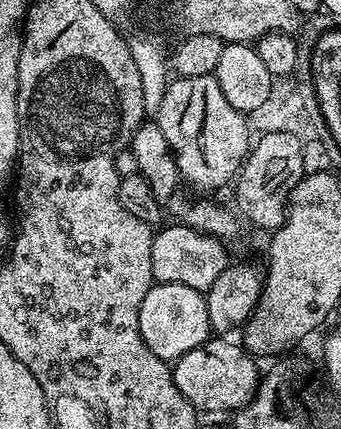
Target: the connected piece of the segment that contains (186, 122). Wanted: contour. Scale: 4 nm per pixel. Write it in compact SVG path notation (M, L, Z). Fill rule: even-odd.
M215 75L203 76L202 78L173 79L171 83L169 83L166 91L164 91L164 97L160 103L160 110L158 113L158 123L160 129L162 130L162 134L166 134L166 142L172 148L172 155L176 157L176 165L178 166L181 177L183 177L187 183L189 180L189 182L192 183L194 187L201 188L201 190L204 191L201 193L212 194L212 191L214 191L215 188L220 188L223 186L223 184L228 183L228 185L231 185L233 181L237 179L240 167L244 165L244 160L247 158L250 151L250 139L248 140L248 136L250 137L249 124L245 113L234 110L234 106L230 106L230 102L226 102L226 94L222 94L222 86L218 86Z

